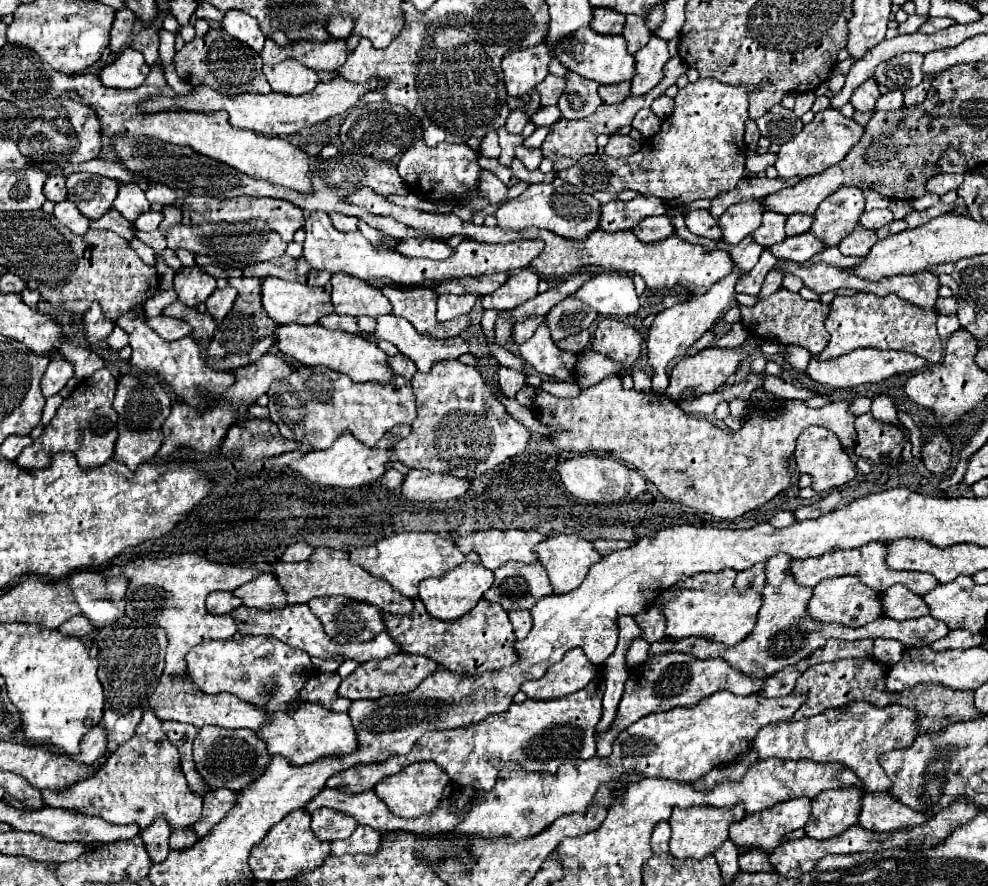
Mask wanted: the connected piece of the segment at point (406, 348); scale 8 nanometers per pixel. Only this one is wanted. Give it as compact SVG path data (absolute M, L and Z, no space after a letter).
M382 314L382 316L378 316L378 318L376 318L376 328L374 328L374 332L368 332L368 334L366 334L366 332L360 332L358 336L360 336L360 338L366 338L366 340L388 340L388 342L392 342L392 344L400 350L400 354L404 354L406 358L410 358L410 360L418 366L418 370L424 372L424 374L430 372L436 362L452 360L452 358L458 358L458 356L462 356L462 354L468 352L468 344L466 344L460 336L458 336L458 338L448 338L448 340L426 338L426 336L418 334L418 332L414 330L414 326L412 326L406 318L398 318L398 316L392 316L392 314Z

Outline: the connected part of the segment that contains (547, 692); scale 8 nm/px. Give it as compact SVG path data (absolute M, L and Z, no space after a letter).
M572 648L564 658L548 668L546 676L540 680L530 680L522 684L522 692L532 700L560 698L584 688L596 676L596 666L584 656L582 648Z

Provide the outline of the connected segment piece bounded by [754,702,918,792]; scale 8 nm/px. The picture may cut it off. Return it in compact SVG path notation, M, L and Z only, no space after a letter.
M854 702L852 706L840 710L826 710L812 718L802 718L798 722L776 722L760 728L754 740L758 758L780 758L780 760L812 760L812 762L838 762L854 770L866 792L880 792L892 788L892 780L882 772L878 764L880 754L906 748L918 736L916 712L900 704L890 704L886 708L876 708L868 702Z

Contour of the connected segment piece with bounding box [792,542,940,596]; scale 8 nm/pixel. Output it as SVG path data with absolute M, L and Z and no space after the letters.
M872 542L872 544L860 546L856 550L850 550L850 552L830 552L830 554L824 554L820 558L796 560L796 562L792 562L792 574L794 574L798 584L810 586L810 588L814 588L816 584L820 584L822 580L832 578L832 576L858 576L864 586L872 588L878 594L884 594L892 584L904 584L912 592L916 592L918 596L926 596L930 590L934 590L940 584L936 580L936 576L926 574L926 572L900 572L900 570L888 568L886 556L888 556L888 546L884 542Z

